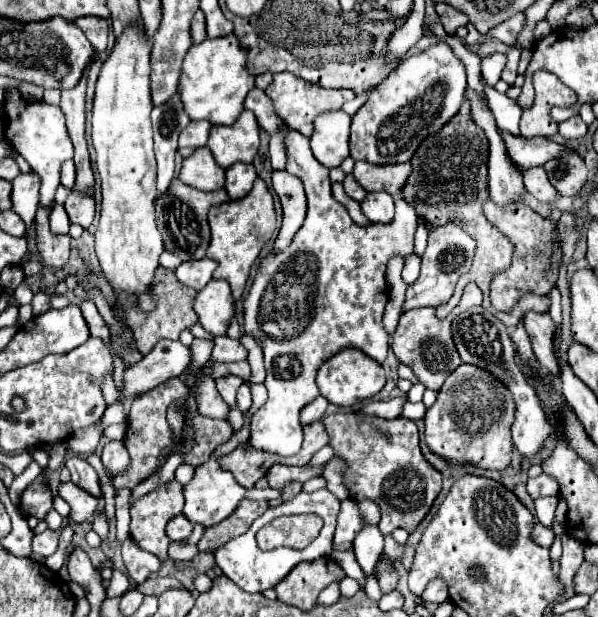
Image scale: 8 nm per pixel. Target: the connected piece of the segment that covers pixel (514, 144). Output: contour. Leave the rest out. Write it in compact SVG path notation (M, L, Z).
M498 129L504 145L506 145L506 153L510 157L510 161L514 161L514 165L524 173L532 167L540 167L546 161L550 161L550 157L558 157L558 153L562 153L564 145L554 143L552 139L546 137L522 137L522 135L510 135L502 129Z

